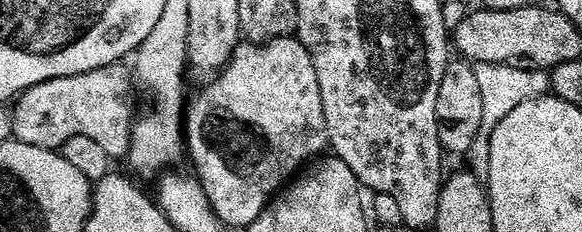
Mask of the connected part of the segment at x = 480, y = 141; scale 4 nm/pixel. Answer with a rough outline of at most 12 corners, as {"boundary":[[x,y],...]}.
{"boundary":[[475,63],[481,129],[469,167],[483,177],[497,125],[551,91],[543,69]]}

